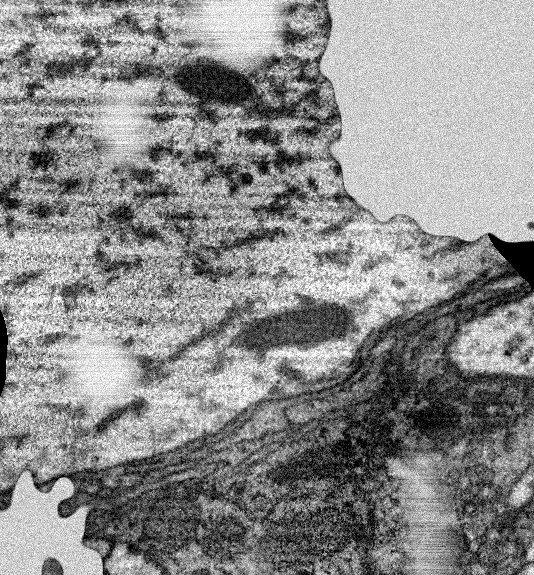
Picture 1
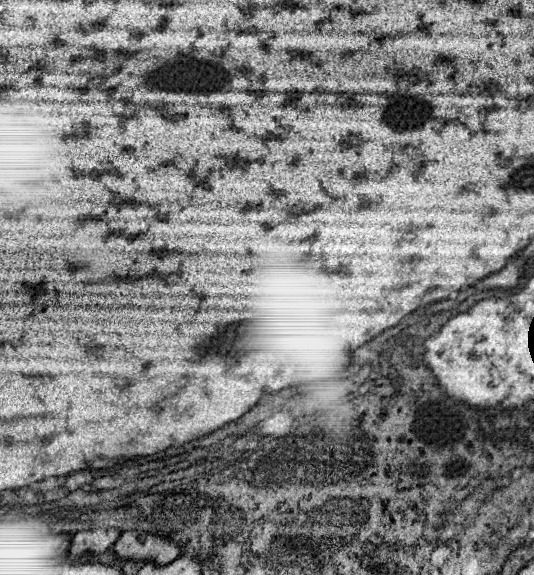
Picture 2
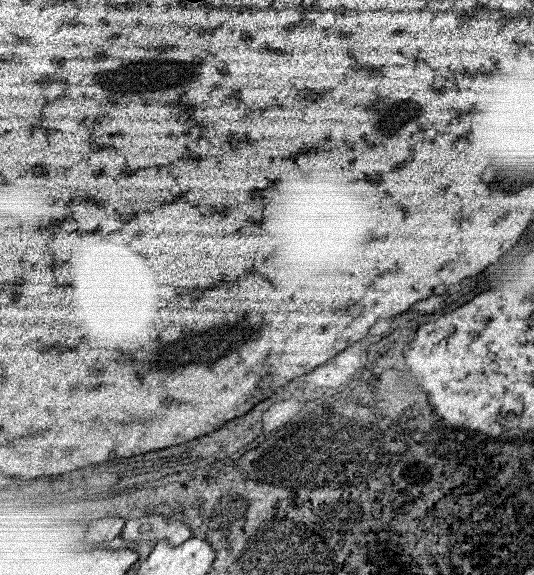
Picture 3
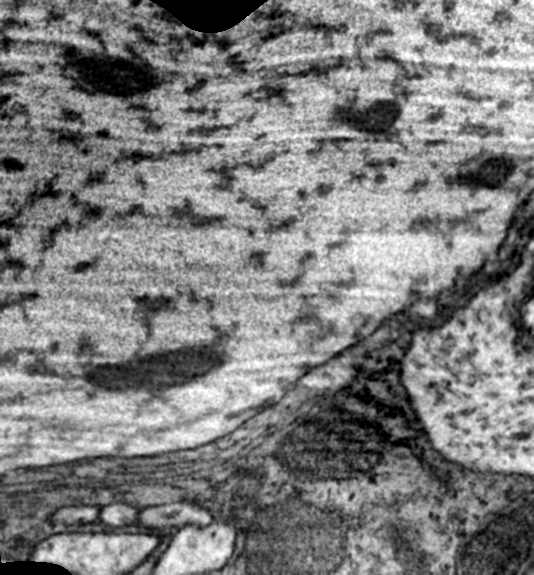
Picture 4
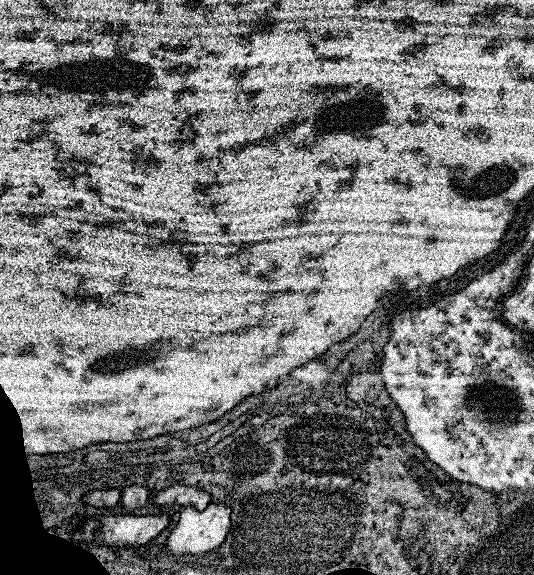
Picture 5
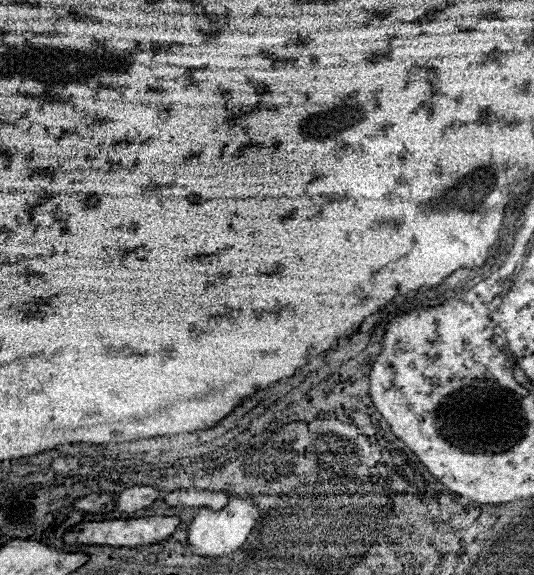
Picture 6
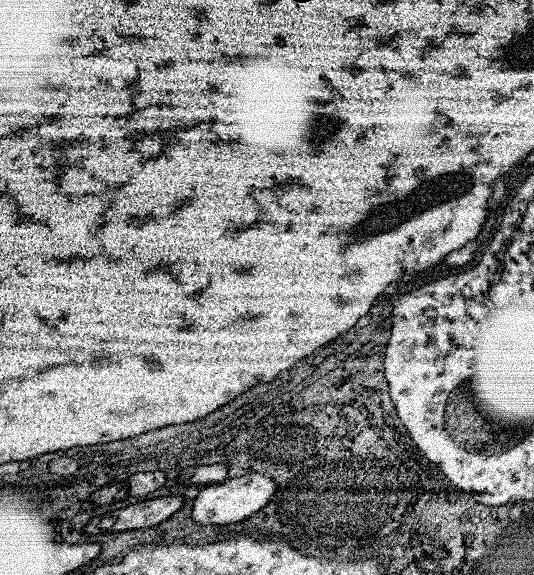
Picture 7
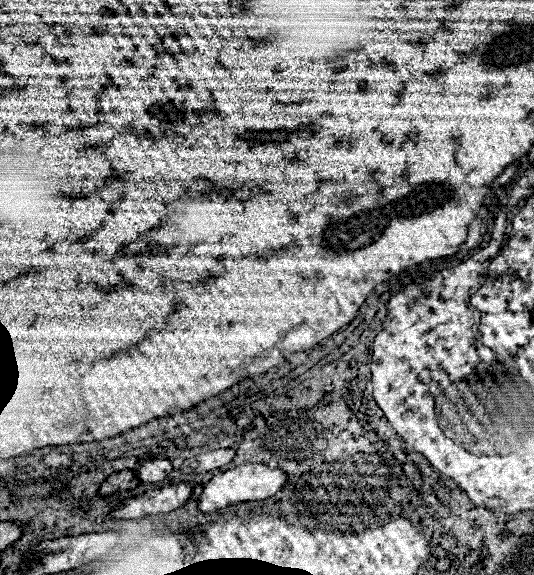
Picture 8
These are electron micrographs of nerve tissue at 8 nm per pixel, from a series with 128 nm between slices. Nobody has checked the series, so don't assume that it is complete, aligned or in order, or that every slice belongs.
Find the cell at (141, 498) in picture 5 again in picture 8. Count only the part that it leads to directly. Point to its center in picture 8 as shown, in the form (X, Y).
(157, 470)

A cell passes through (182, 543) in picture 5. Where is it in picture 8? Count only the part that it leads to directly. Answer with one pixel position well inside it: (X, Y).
(246, 483)

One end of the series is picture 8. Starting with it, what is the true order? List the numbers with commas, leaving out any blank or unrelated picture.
8, 7, 6, 5, 4, 3, 2, 1

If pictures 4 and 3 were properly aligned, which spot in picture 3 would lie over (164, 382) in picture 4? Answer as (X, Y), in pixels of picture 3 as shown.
(155, 370)

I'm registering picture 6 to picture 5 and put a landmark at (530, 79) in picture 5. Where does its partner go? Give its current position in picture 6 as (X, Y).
(527, 60)

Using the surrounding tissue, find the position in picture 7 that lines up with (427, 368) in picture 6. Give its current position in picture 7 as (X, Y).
(443, 353)

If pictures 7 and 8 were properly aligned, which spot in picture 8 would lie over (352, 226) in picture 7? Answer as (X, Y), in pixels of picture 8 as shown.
(347, 228)

